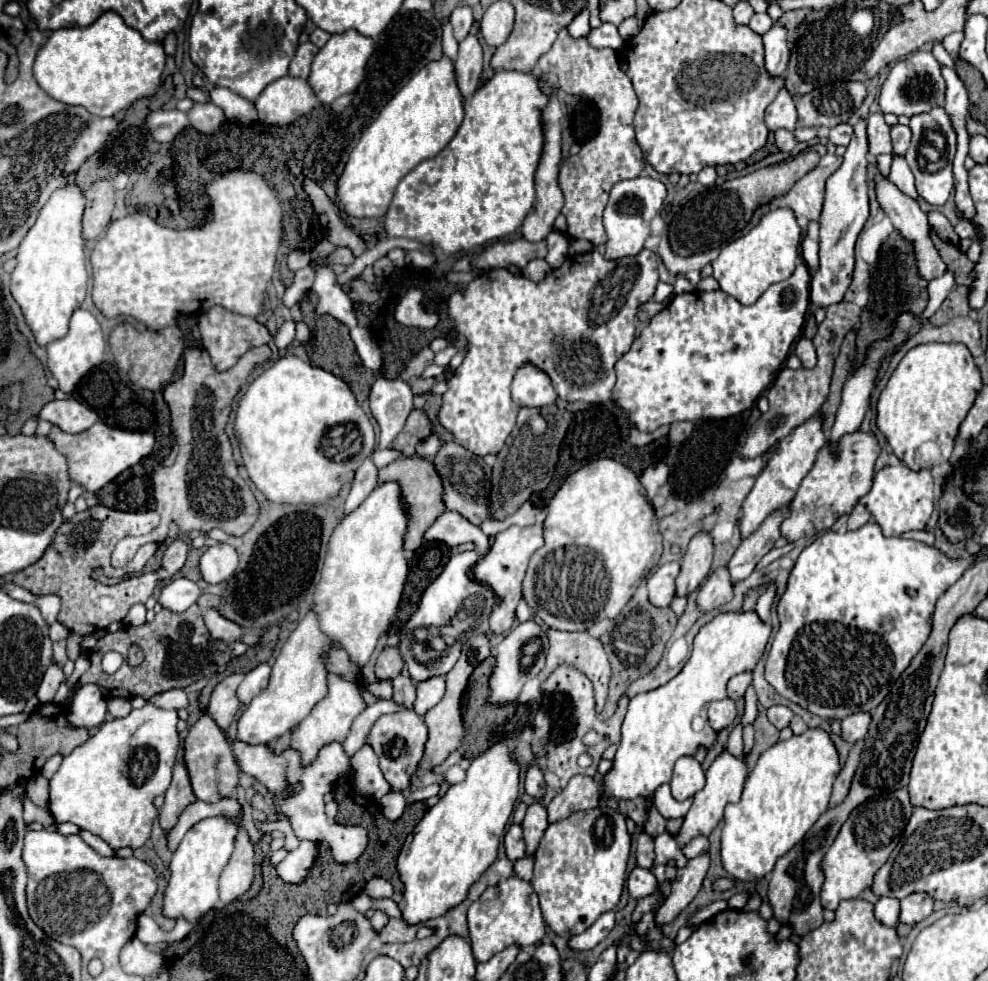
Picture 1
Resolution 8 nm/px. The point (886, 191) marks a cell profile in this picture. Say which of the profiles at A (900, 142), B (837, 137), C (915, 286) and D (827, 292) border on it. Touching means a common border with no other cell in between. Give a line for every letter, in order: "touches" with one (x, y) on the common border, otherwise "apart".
A: apart
B: apart
C: touches (912, 253)
D: touches (867, 167)

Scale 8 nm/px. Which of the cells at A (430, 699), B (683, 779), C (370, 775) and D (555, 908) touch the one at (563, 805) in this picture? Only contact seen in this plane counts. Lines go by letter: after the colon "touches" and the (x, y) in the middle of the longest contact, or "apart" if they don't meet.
A: apart
B: apart
C: apart
D: touches (573, 812)

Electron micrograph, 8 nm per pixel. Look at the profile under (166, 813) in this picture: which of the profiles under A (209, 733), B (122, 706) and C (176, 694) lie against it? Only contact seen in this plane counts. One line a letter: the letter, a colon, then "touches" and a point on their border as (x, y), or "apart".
A: touches (189, 779)
B: apart
C: apart

